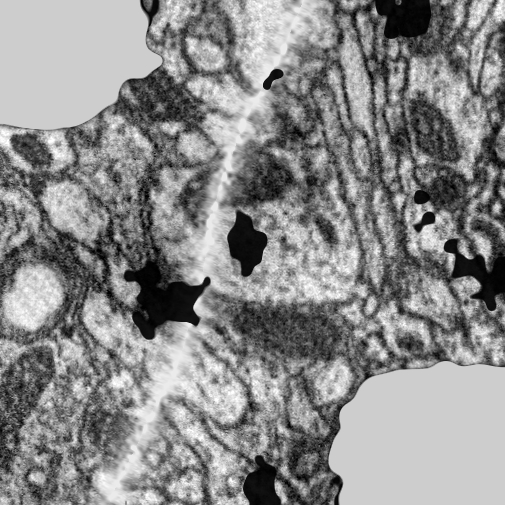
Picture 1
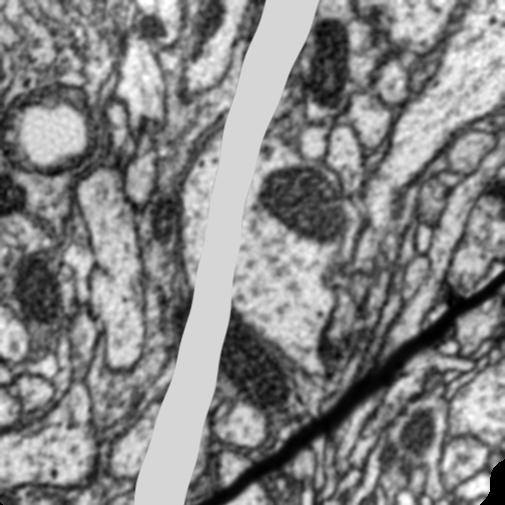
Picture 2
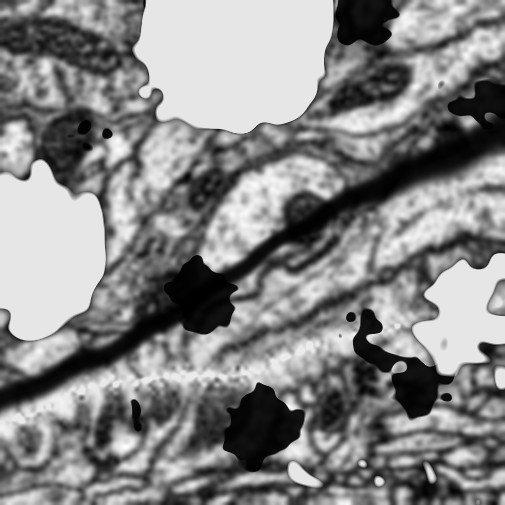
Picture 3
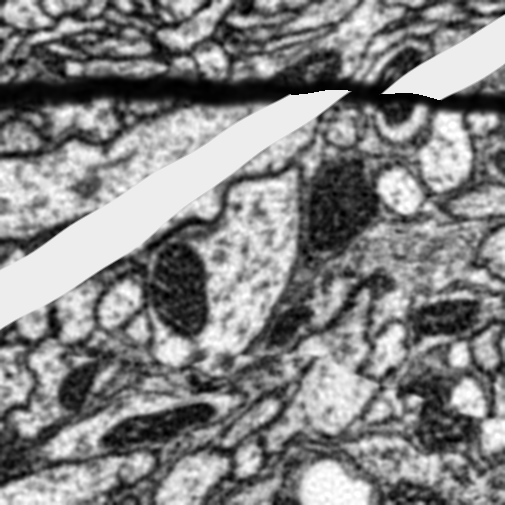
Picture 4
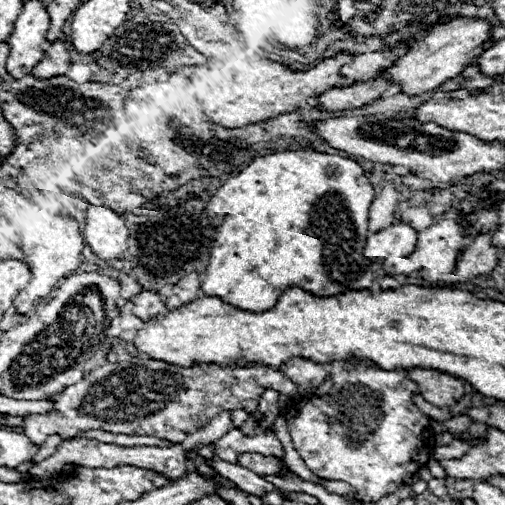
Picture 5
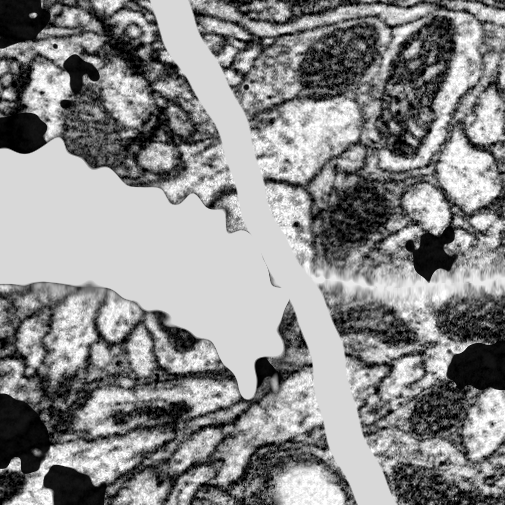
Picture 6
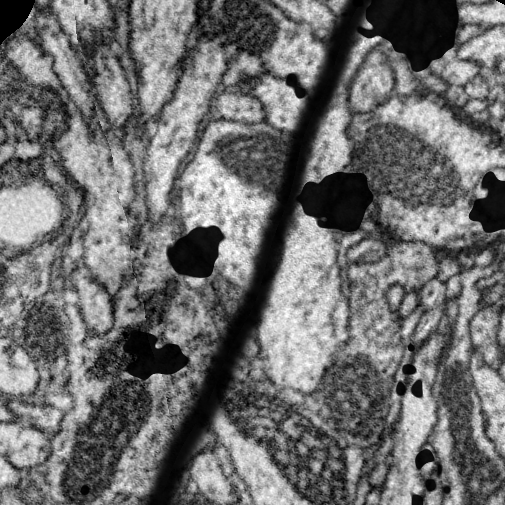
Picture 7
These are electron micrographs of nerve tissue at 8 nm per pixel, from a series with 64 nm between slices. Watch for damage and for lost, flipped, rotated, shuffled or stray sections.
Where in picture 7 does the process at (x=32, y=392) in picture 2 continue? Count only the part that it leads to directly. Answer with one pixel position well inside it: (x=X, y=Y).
(x=46, y=418)

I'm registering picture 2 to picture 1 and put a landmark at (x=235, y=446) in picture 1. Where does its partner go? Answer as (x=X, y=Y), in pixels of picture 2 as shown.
(x=97, y=397)

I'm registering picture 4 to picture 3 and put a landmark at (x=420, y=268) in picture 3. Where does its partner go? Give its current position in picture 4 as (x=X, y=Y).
(x=44, y=144)

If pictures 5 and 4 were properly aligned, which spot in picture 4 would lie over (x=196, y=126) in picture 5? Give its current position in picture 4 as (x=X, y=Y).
(x=331, y=329)

